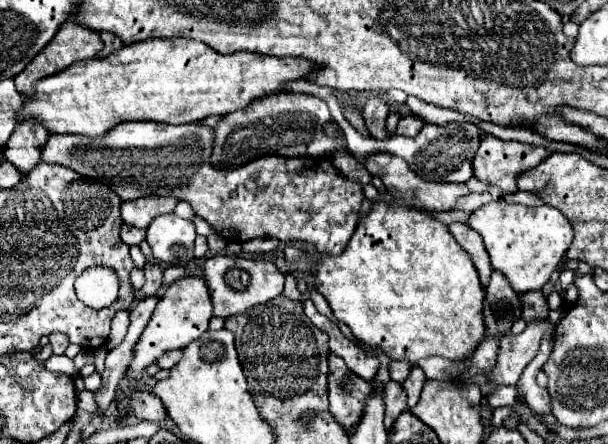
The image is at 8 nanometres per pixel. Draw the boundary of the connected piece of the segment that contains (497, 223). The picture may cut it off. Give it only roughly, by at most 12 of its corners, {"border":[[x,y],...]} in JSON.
{"border":[[490,202],[468,216],[514,292],[542,290],[574,238],[564,214]]}

